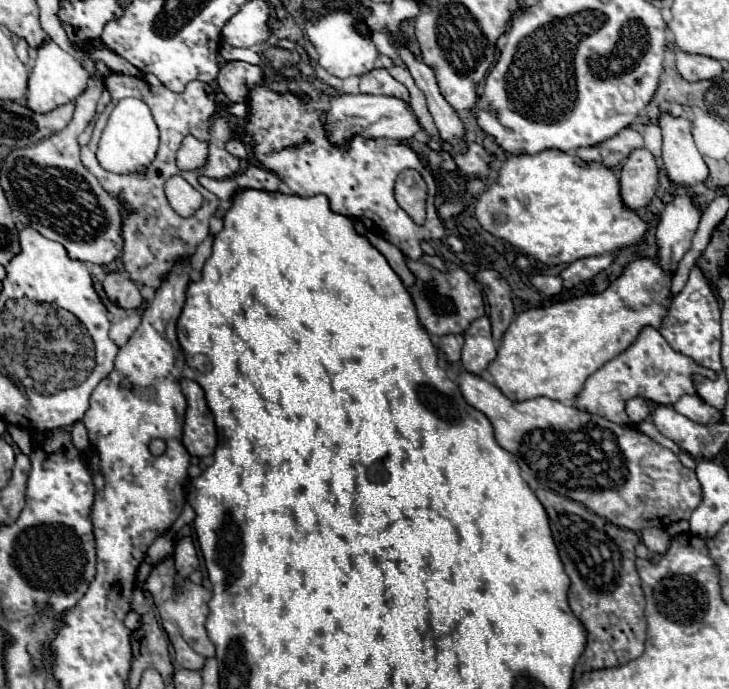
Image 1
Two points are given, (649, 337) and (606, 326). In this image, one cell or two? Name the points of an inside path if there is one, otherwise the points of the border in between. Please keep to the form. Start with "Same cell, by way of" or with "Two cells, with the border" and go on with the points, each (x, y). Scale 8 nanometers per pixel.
Two cells, with the border (588, 378), (603, 367), (607, 361), (611, 361), (611, 359), (625, 351), (637, 339), (643, 327), (655, 327), (655, 329), (659, 330)

